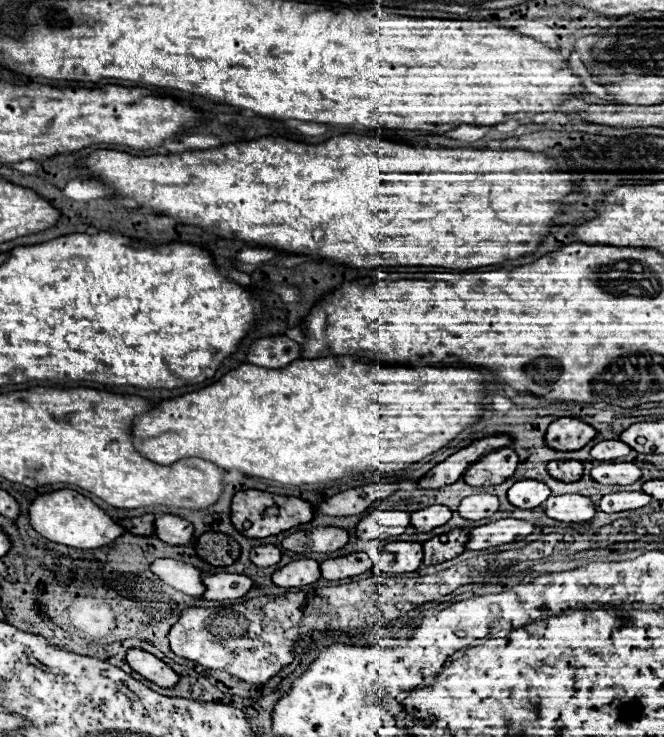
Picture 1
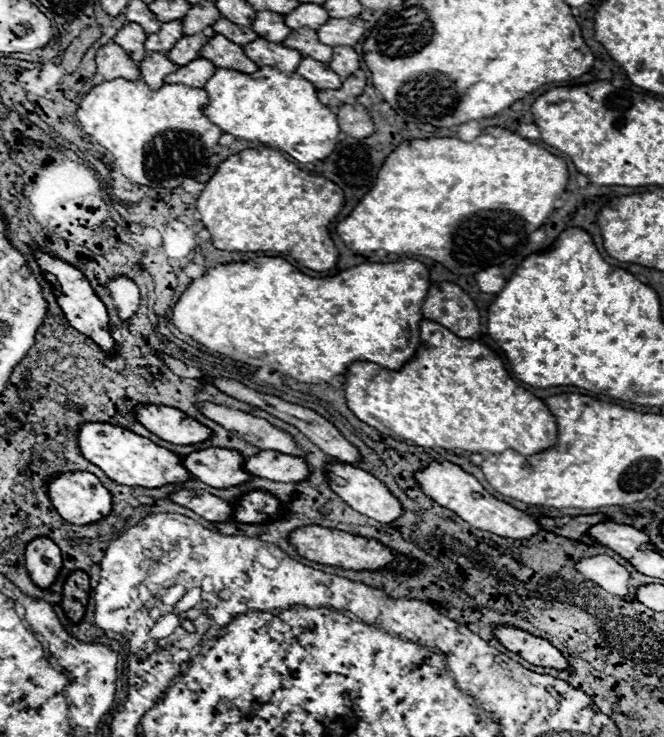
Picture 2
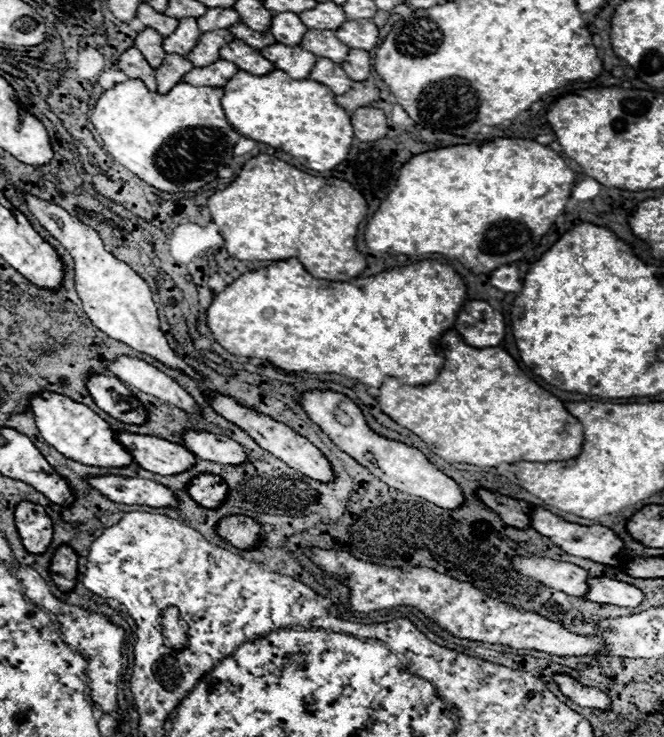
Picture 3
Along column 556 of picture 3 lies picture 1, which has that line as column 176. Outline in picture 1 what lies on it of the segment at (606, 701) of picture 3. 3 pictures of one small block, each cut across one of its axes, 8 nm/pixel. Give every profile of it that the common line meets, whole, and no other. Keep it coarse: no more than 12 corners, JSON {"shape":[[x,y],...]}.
{"shape":[[128,650],[128,664],[160,688],[174,688],[178,674],[144,650]]}

